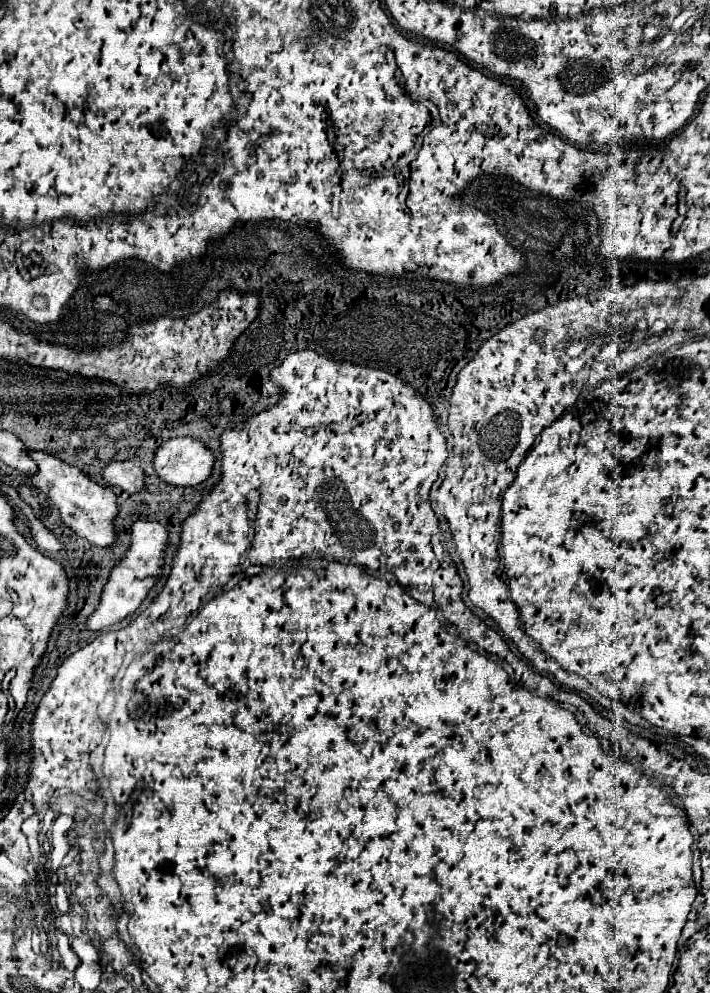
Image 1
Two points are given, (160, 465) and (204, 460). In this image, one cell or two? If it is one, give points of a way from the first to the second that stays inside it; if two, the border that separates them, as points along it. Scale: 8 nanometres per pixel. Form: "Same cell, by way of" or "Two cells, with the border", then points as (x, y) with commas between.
Same cell, by way of (179, 447)

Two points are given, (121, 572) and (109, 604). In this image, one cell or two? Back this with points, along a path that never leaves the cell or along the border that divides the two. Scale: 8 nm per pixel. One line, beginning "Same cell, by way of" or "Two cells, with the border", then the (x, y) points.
Same cell, by way of (114, 588)

